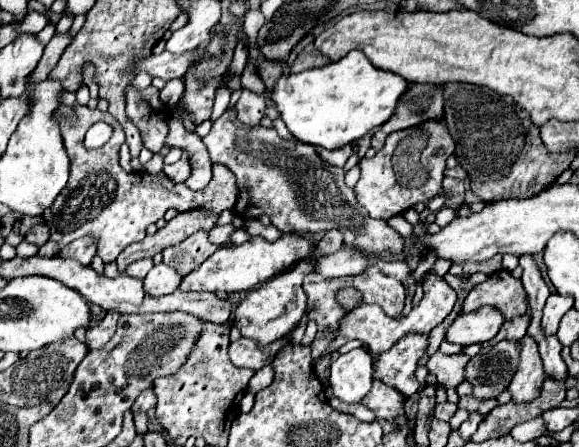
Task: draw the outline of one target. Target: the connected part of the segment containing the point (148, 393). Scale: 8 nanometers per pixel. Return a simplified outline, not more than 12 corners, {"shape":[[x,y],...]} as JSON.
{"shape":[[152,389],[140,393],[132,413],[148,413],[156,405]]}

